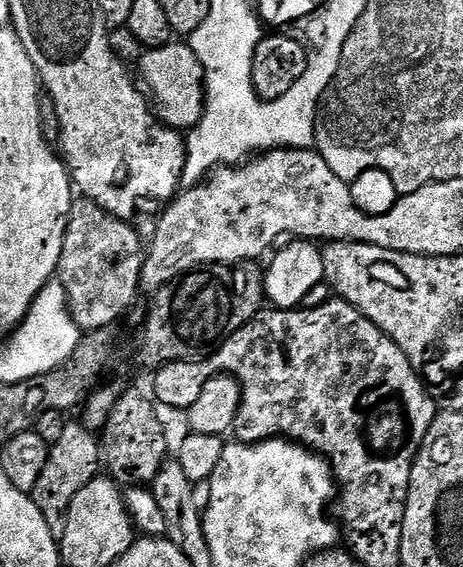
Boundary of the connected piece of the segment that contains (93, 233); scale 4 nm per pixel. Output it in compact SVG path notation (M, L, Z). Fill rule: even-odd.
M83 195L77 196L72 202L66 235L62 243L58 279L73 298L81 297L88 304L88 313L97 321L95 323L97 326L115 326L115 321L135 303L136 292L141 292L140 276L144 270L146 245L145 242L140 242L134 226L135 224L123 221L121 217L110 215L102 207L98 207L98 203Z

